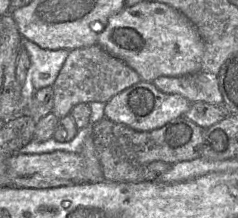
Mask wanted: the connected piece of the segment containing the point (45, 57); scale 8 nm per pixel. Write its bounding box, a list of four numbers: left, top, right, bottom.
[21,37,70,90]

